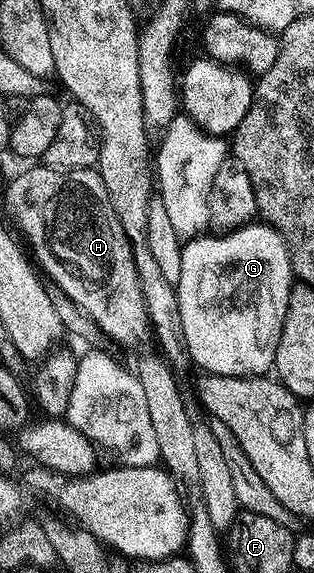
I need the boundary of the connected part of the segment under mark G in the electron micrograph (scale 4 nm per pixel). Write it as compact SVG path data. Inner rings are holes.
M250 224L241 226L238 230L218 233L217 238L210 236L198 236L188 239L181 248L181 271L179 280L175 283L177 288L177 299L179 300L179 312L183 316L183 336L189 349L189 360L194 367L202 366L200 369L207 374L222 374L223 376L239 376L248 378L250 376L265 376L273 370L273 357L279 344L279 336L283 332L283 320L287 316L287 300L291 296L291 288L295 285L293 265L289 259L287 244L279 236L279 232L272 226L264 224Z

